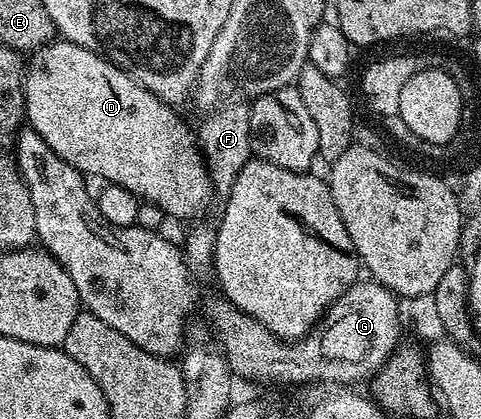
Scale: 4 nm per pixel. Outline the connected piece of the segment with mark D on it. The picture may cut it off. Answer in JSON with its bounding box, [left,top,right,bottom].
[25,42,215,219]

